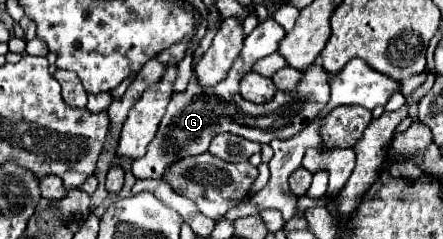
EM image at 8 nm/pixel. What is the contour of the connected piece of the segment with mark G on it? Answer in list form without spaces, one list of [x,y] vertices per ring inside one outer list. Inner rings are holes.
[[[267,19],[265,23],[257,25],[255,31],[245,39],[245,47],[243,47],[241,55],[235,59],[231,71],[227,73],[227,77],[221,83],[217,83],[213,87],[201,87],[201,85],[197,85],[195,75],[193,75],[187,91],[183,91],[183,95],[171,97],[171,103],[167,107],[163,123],[157,129],[153,143],[149,143],[147,153],[141,159],[133,161],[133,175],[137,179],[163,177],[165,171],[173,163],[177,163],[189,155],[205,153],[209,149],[211,139],[219,133],[241,135],[255,143],[271,143],[273,139],[289,139],[291,135],[297,135],[305,125],[309,125],[315,119],[315,115],[329,101],[329,75],[317,63],[315,63],[313,71],[307,71],[307,81],[301,81],[301,87],[297,87],[295,99],[291,95],[281,95],[281,107],[273,107],[273,115],[263,115],[263,109],[259,109],[259,115],[255,115],[257,113],[255,105],[249,105],[239,95],[241,77],[247,71],[251,71],[255,61],[259,61],[265,55],[275,53],[283,35],[285,35],[285,29],[277,21]]]

